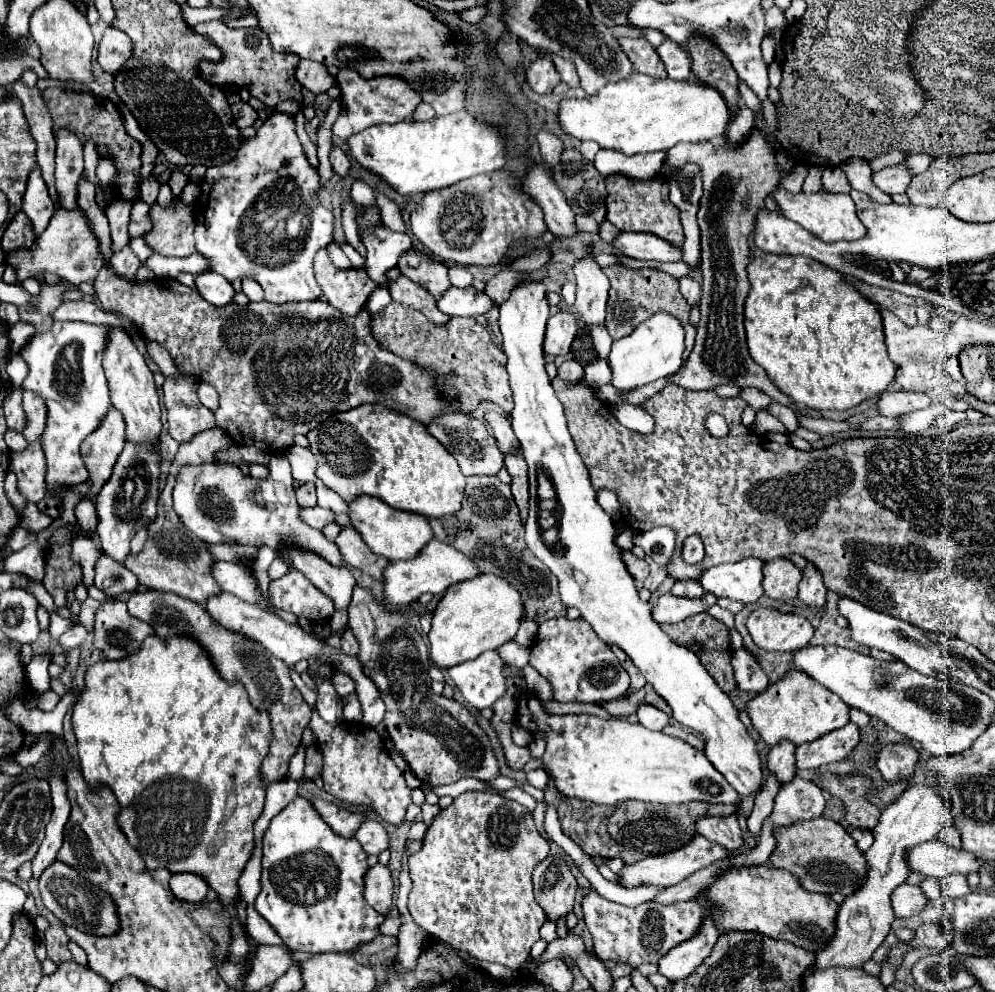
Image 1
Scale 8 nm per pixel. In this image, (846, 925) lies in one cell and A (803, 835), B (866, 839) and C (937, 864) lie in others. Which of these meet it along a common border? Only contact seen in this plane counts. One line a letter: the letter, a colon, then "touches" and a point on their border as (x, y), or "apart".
A: touches (866, 875)
B: touches (872, 842)
C: touches (911, 847)

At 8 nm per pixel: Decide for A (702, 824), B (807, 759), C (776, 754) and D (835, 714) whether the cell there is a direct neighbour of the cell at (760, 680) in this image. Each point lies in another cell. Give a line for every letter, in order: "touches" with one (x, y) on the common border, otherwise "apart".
A: apart
B: apart
C: apart
D: touches (764, 689)

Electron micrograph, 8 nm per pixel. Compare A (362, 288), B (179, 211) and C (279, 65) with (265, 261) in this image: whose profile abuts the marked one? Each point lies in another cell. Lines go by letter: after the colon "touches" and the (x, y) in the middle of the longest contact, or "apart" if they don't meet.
A: touches (313, 271)
B: touches (194, 227)
C: touches (300, 143)

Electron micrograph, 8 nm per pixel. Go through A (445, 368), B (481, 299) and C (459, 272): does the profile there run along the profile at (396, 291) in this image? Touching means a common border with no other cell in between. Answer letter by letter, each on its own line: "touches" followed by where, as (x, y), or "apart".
A: touches (422, 313)
B: touches (442, 311)
C: apart

